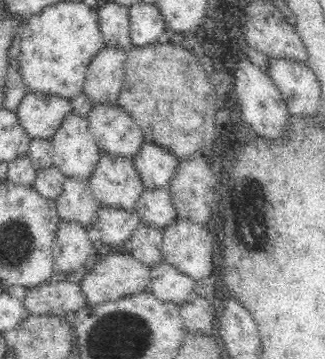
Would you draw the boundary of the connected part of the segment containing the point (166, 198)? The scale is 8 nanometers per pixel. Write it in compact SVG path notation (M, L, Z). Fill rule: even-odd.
M168 186L145 189L140 196L133 211L137 213L143 225L162 229L175 223L177 215Z

